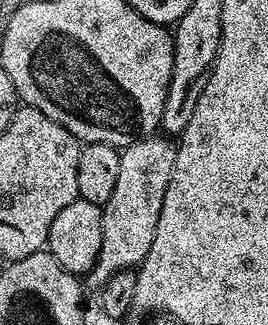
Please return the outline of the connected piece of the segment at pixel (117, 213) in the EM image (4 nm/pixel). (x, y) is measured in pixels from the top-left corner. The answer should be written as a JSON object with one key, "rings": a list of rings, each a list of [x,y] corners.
{"rings":[[[158,136],[139,137],[120,153],[116,188],[112,188],[112,196],[102,207],[100,256],[88,275],[88,281],[97,288],[105,287],[107,280],[122,270],[141,266],[144,256],[148,256],[148,248],[152,248],[152,236],[156,236],[164,192],[168,192],[168,180],[172,180],[176,149],[169,137],[154,137]]]}

